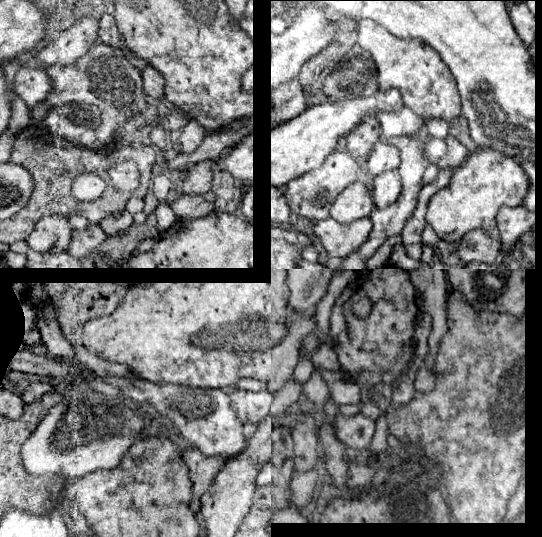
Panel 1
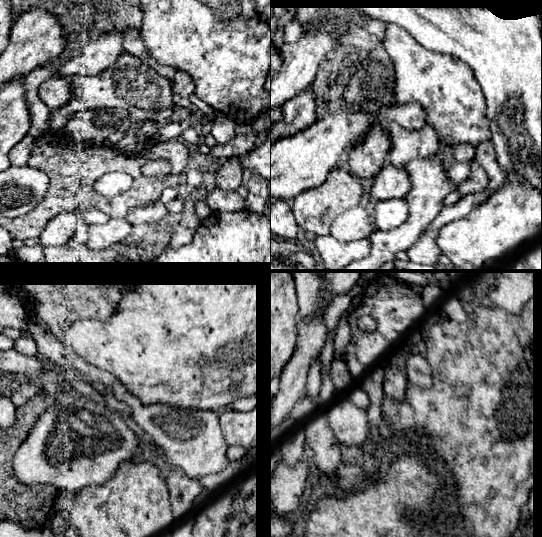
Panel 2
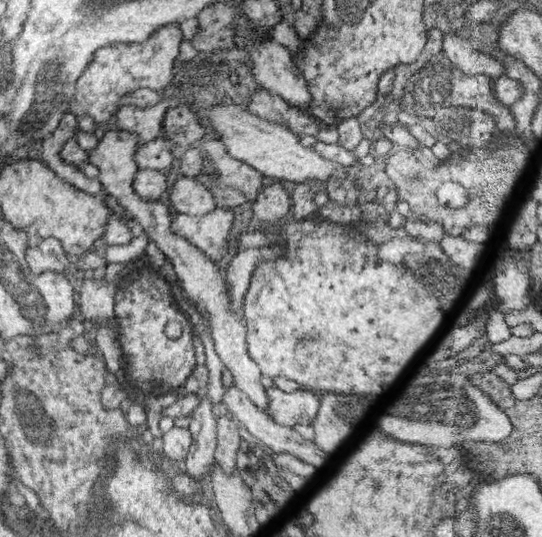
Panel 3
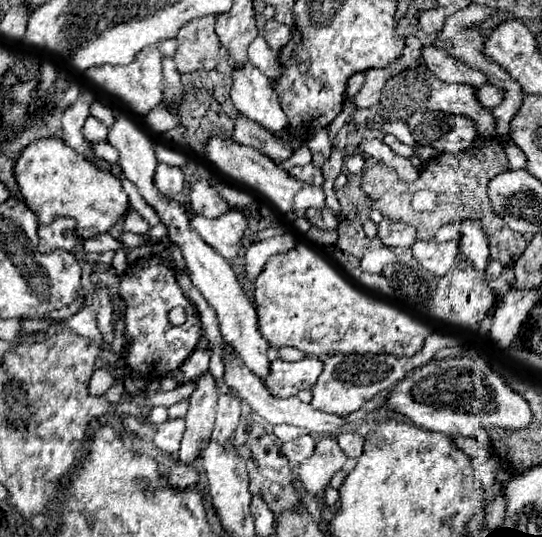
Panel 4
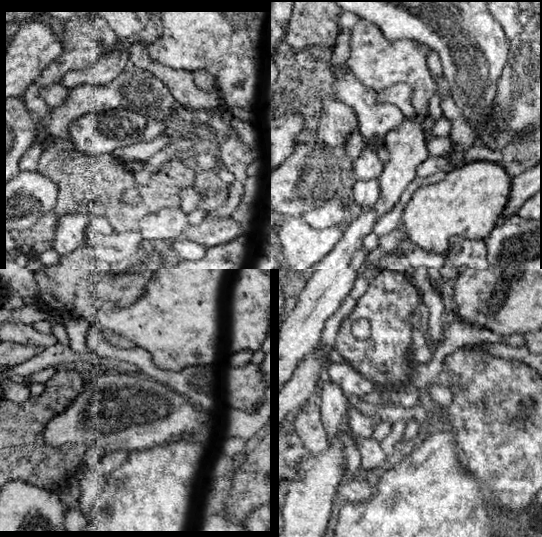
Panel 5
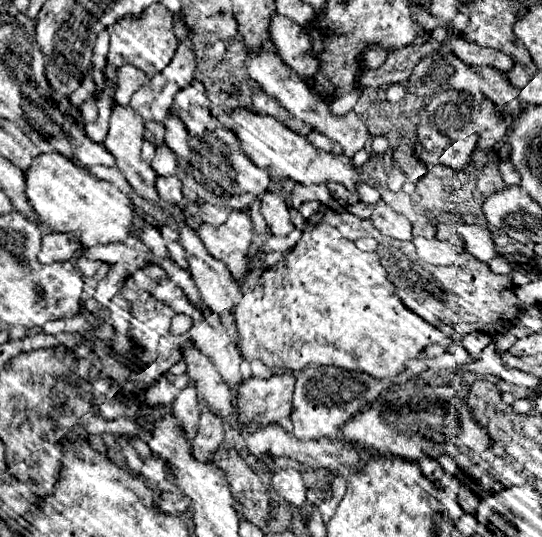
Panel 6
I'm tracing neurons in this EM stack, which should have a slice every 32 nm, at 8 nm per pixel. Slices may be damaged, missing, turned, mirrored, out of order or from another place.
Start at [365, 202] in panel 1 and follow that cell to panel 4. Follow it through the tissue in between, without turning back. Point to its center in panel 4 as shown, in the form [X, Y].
[206, 202]

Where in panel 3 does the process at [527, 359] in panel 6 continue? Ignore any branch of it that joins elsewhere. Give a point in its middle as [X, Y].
[539, 360]

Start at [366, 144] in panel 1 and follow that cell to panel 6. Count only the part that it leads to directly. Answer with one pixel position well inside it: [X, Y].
[192, 104]

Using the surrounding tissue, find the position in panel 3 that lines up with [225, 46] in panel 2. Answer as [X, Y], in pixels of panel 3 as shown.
[350, 51]

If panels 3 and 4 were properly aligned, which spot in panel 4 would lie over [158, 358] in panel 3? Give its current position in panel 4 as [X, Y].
[158, 341]

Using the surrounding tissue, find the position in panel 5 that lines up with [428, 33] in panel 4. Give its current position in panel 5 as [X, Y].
[124, 34]

